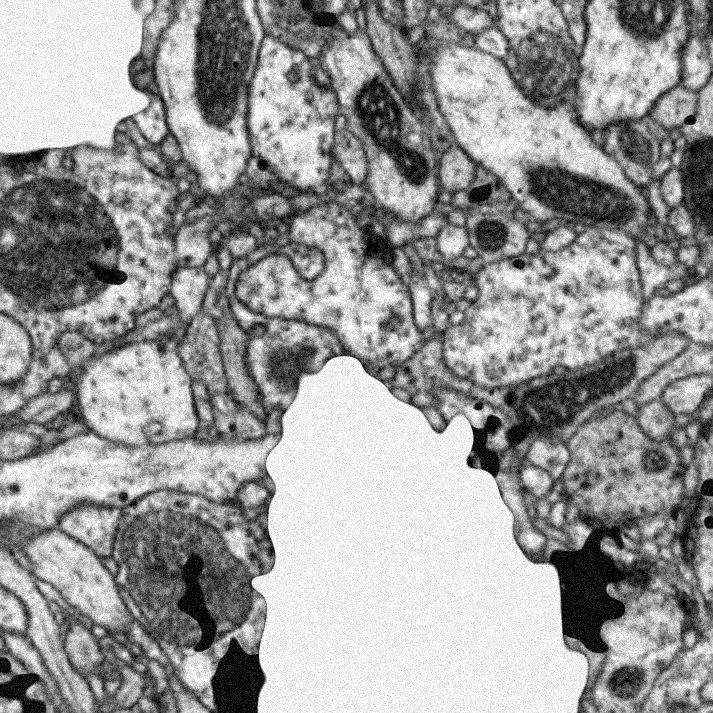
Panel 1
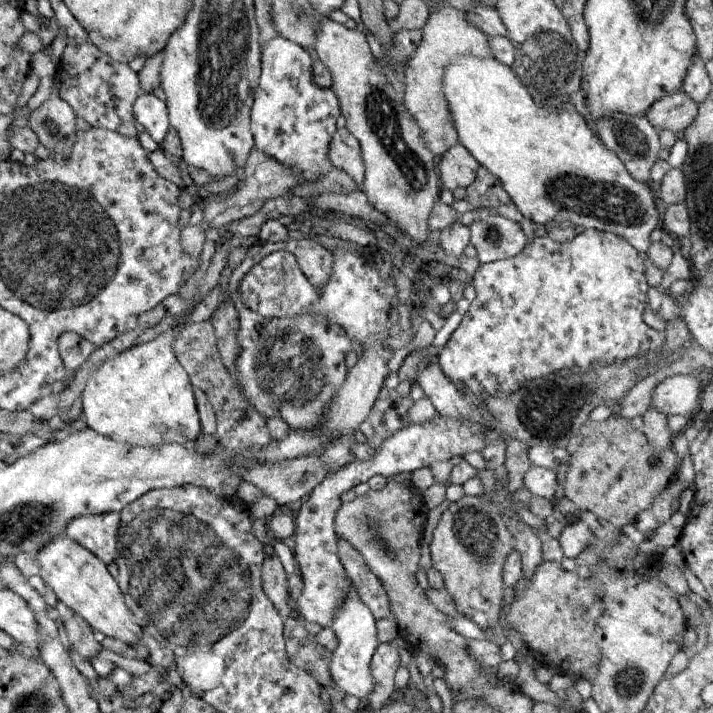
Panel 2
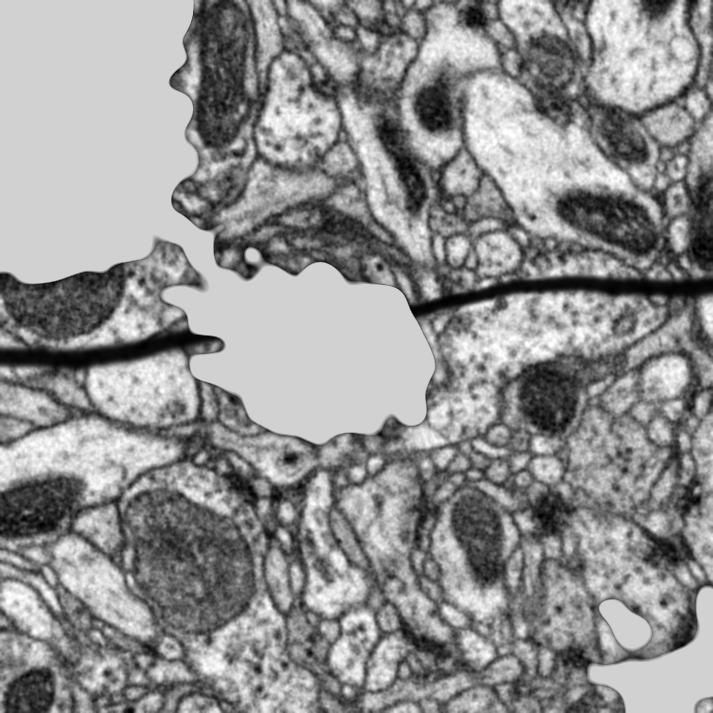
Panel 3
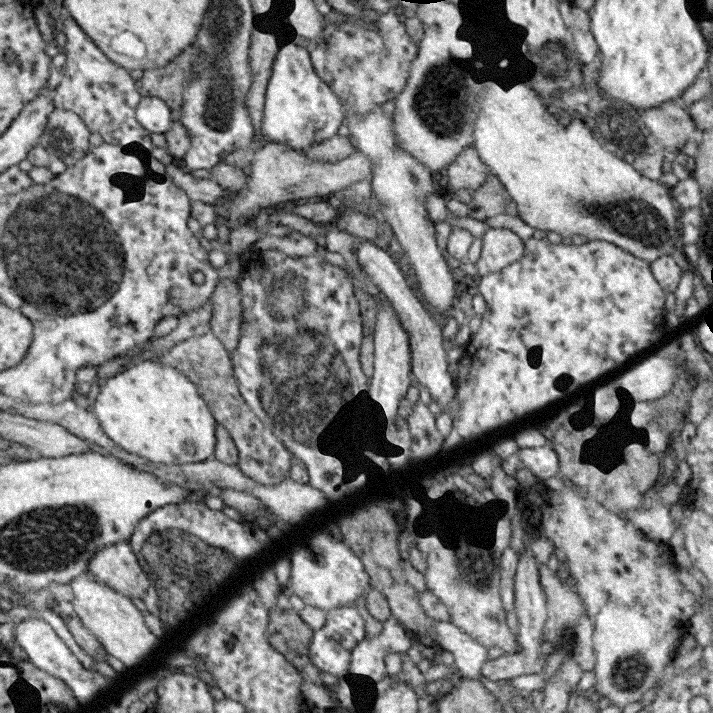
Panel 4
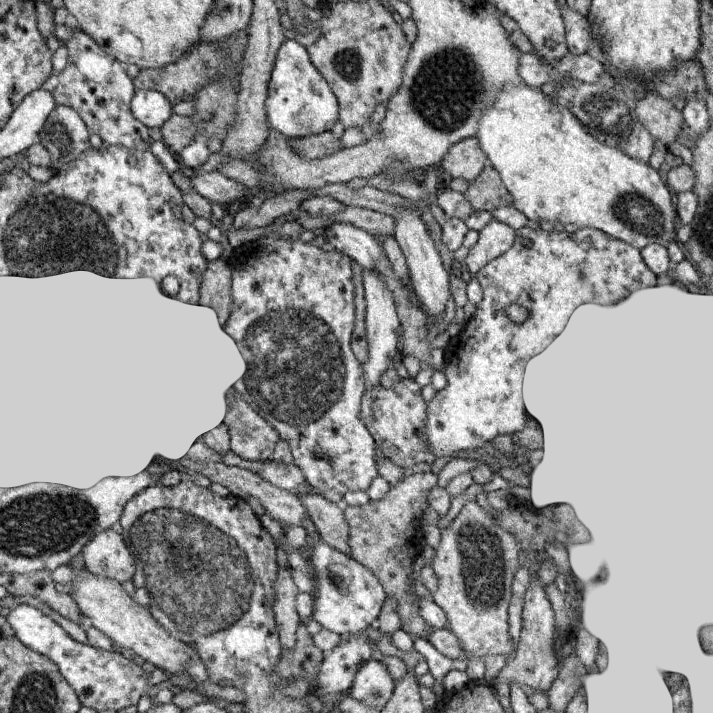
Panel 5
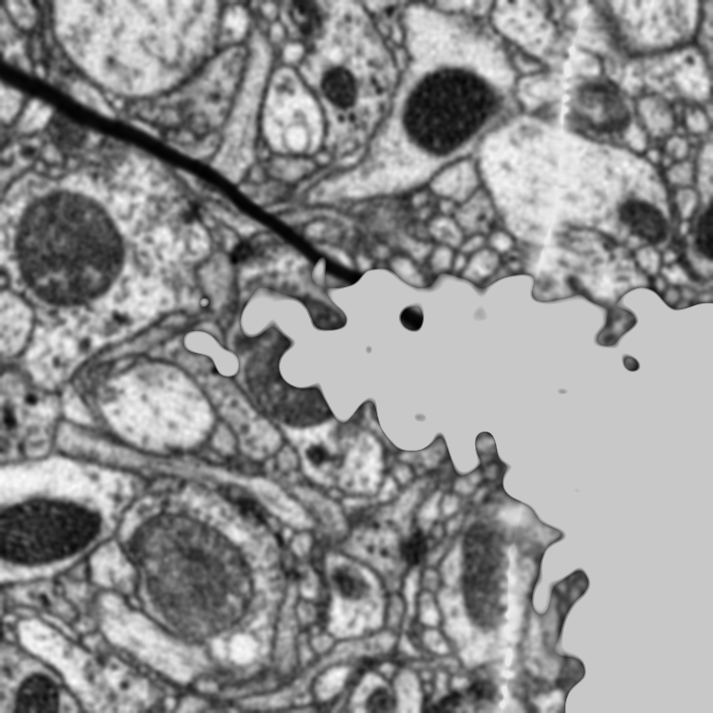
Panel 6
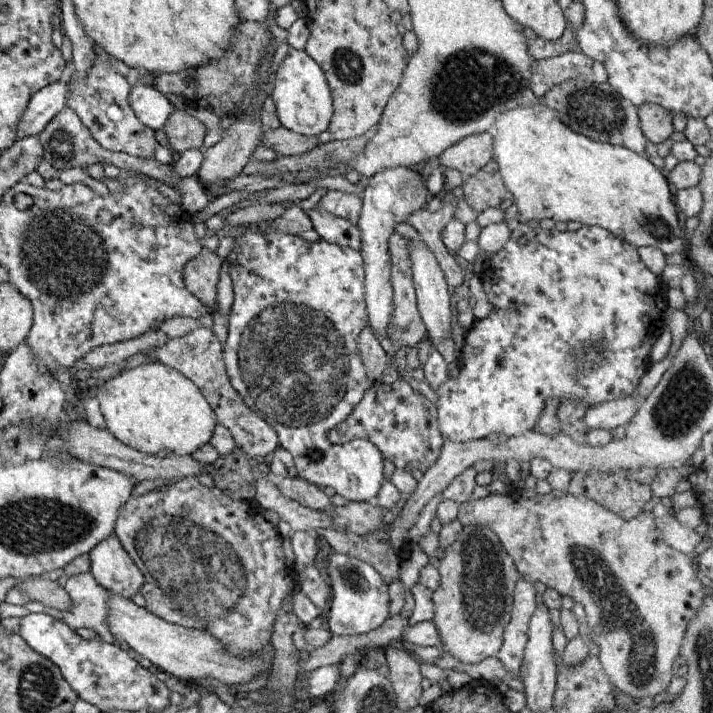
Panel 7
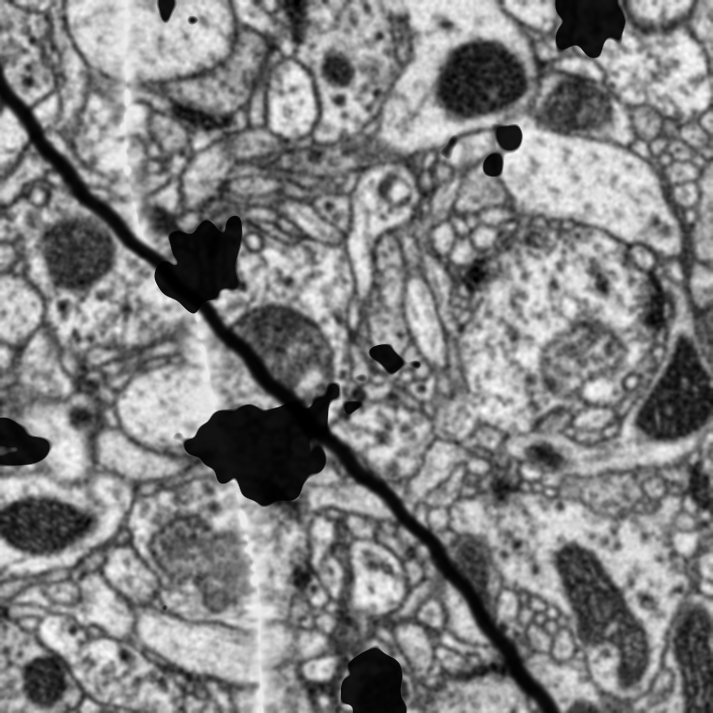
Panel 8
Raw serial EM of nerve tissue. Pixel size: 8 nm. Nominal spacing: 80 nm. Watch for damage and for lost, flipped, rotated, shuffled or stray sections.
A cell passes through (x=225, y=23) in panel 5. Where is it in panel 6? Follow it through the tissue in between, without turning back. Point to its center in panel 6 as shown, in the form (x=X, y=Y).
(x=237, y=20)

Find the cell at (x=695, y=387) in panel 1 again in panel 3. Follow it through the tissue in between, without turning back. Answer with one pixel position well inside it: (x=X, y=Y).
(x=666, y=378)

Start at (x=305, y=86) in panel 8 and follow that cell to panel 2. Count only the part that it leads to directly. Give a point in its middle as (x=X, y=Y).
(x=293, y=119)

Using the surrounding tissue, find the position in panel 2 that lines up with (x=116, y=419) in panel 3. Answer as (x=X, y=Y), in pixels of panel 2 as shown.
(x=117, y=439)

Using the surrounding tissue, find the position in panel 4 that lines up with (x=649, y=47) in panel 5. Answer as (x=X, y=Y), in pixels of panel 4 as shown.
(x=654, y=54)

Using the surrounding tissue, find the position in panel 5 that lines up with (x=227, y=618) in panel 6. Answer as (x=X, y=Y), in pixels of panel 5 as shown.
(x=226, y=612)

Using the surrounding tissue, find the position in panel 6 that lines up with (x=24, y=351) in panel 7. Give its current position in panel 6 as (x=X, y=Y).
(x=27, y=353)

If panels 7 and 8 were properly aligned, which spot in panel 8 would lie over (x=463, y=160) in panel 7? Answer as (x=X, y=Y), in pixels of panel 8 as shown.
(x=455, y=160)

